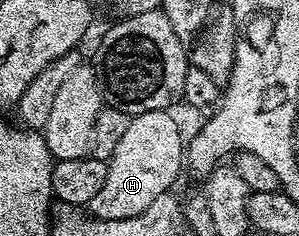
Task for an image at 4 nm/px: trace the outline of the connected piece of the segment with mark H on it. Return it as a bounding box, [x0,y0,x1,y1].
[88,110,182,219]

